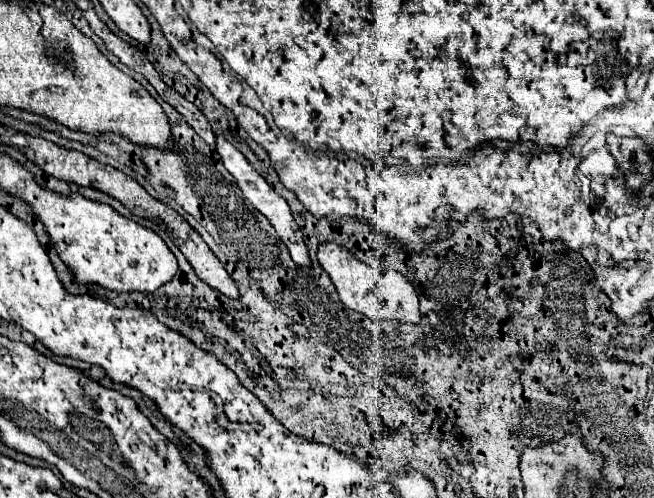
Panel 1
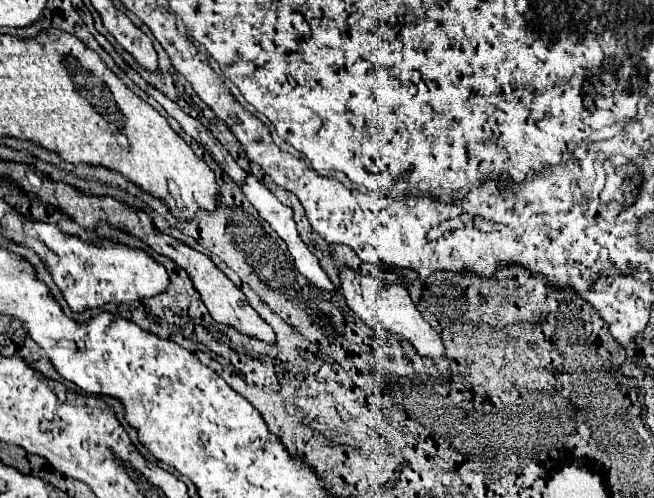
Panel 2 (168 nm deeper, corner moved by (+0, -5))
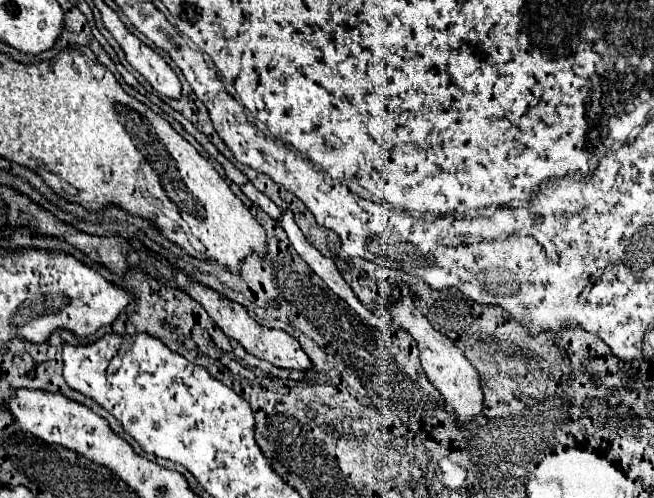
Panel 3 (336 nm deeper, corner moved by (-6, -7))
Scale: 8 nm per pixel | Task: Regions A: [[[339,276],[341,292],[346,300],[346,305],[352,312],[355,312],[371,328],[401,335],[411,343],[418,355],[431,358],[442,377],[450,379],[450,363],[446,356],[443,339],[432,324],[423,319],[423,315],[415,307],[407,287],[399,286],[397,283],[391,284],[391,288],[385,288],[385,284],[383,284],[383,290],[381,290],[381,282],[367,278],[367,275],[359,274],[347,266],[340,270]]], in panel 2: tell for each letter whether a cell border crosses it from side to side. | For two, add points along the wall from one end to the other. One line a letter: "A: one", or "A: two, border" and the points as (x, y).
A: one

